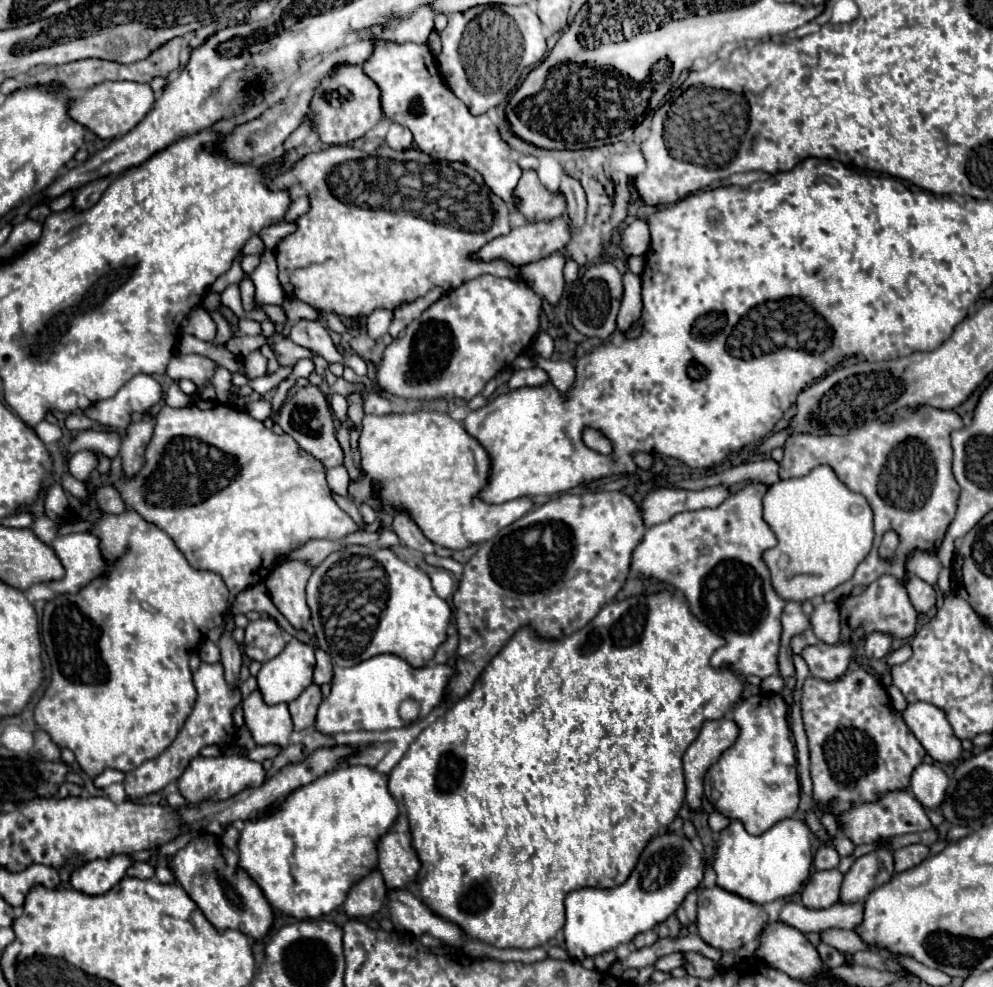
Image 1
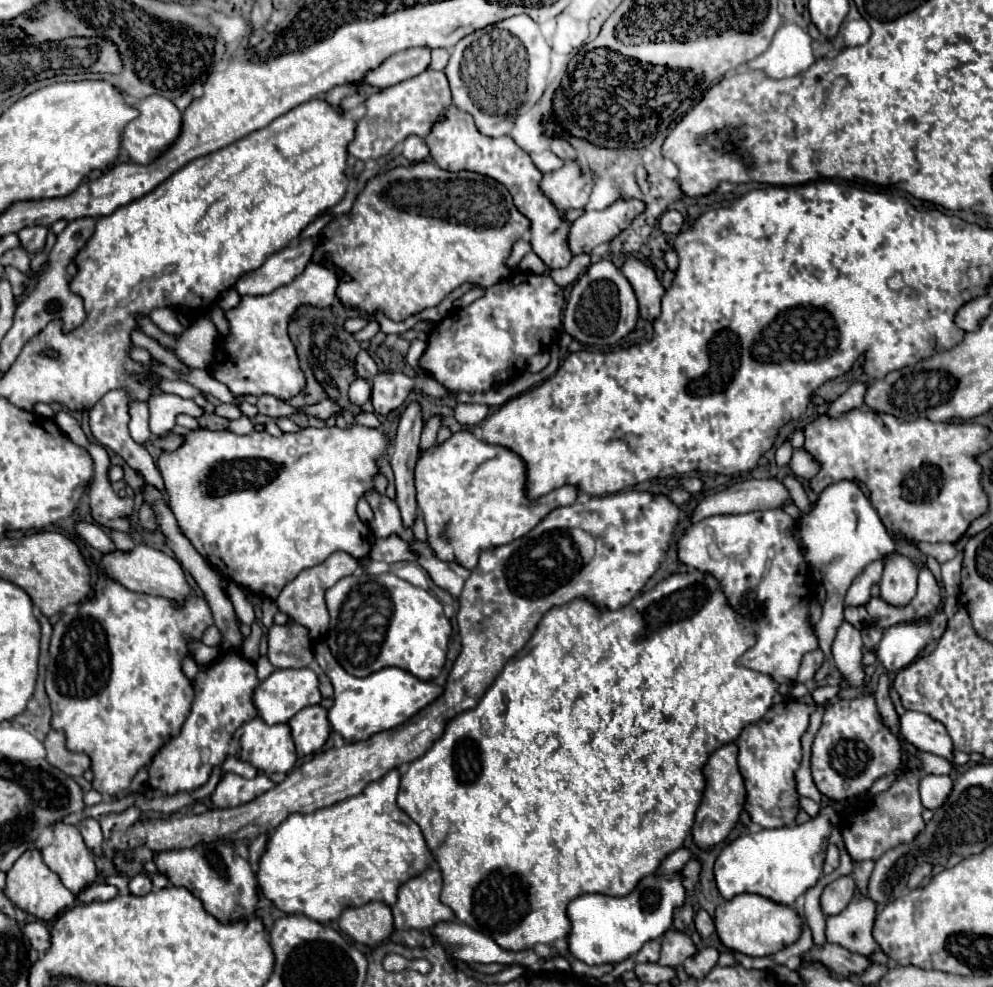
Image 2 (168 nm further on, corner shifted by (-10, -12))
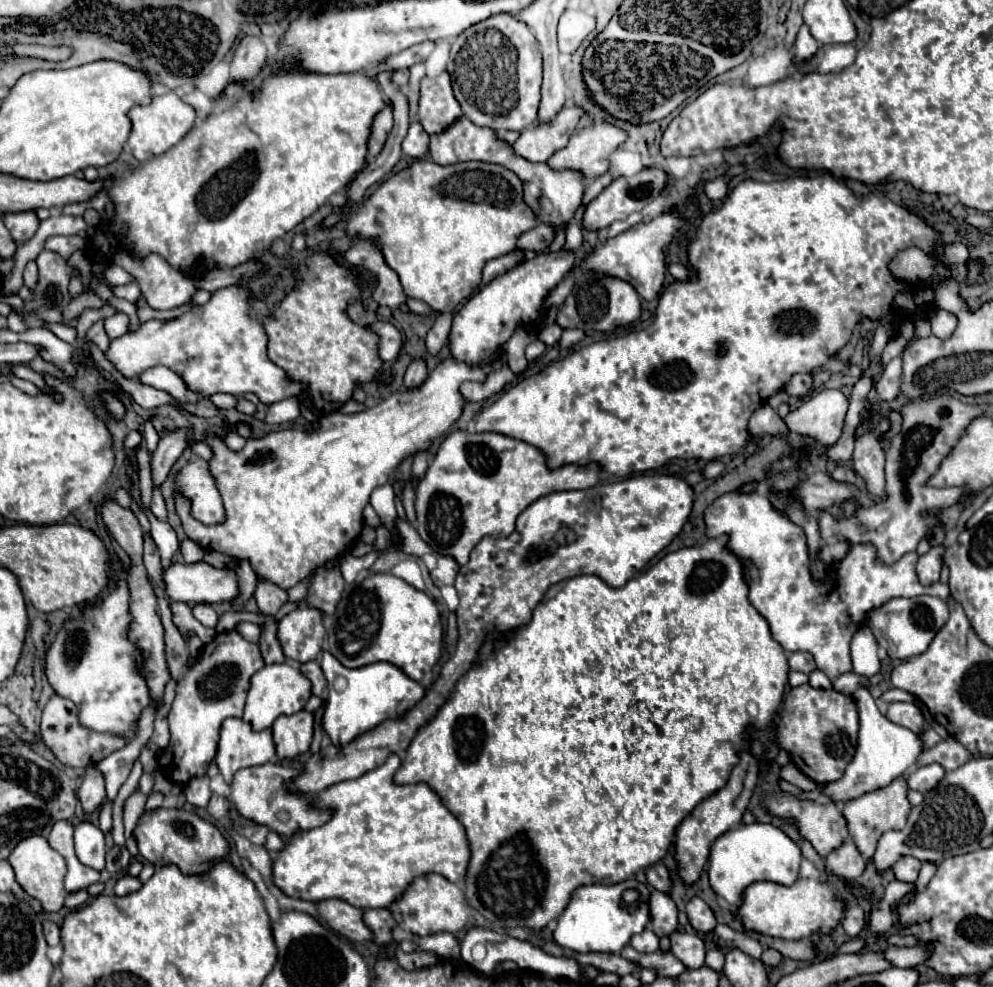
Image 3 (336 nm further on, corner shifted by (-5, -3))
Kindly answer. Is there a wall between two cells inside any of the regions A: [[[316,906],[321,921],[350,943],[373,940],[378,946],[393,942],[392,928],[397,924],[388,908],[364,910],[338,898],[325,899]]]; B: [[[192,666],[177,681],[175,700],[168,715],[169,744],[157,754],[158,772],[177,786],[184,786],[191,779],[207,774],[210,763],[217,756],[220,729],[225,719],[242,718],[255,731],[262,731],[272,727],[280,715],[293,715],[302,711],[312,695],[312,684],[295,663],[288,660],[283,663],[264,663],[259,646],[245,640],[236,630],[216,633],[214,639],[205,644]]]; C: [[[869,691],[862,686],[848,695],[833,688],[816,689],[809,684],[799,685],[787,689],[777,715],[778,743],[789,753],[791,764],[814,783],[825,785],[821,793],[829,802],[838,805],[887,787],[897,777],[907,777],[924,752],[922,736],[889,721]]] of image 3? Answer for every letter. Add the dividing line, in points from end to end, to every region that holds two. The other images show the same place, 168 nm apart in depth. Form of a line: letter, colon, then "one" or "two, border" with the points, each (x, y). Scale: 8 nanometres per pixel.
A: two, border (364, 910), (362, 919), (370, 929), (373, 939)
B: two, border (266, 664), (249, 679), (242, 718)
C: two, border (852, 695), (857, 708), (859, 726), (855, 752), (840, 777), (825, 785)

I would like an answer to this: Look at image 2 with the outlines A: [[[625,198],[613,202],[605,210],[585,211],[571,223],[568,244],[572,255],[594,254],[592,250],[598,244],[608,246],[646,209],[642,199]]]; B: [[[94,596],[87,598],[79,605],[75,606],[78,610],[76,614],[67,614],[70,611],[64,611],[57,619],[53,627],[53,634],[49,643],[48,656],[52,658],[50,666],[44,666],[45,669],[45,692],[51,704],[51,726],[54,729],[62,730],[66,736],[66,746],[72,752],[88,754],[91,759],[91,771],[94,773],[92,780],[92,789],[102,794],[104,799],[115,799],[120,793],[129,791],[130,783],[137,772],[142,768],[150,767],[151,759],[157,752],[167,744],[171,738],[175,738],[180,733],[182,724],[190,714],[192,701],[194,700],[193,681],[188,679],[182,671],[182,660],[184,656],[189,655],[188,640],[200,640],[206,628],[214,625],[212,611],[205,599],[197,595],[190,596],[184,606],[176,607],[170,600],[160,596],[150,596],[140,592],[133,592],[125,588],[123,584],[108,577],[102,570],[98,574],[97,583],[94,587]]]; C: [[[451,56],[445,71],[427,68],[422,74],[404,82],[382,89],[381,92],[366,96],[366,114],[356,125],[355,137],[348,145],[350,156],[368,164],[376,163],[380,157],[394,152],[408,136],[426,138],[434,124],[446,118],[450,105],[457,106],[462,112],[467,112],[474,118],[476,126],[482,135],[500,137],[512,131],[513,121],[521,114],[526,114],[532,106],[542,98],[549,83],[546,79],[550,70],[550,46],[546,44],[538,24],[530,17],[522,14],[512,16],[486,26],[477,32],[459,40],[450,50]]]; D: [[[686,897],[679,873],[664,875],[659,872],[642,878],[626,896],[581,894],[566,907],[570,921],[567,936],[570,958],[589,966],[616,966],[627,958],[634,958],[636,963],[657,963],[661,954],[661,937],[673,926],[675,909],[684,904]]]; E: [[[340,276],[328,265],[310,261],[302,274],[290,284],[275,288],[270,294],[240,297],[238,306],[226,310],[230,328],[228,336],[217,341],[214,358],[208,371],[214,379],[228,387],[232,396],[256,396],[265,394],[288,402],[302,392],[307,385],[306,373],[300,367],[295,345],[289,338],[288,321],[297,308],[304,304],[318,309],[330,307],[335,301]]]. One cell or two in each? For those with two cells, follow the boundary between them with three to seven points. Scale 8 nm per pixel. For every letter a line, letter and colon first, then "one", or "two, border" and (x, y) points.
A: one
B: one
C: two, border (445, 71), (449, 88), (453, 104)
D: two, border (659, 940), (657, 938), (649, 939), (634, 957)
E: one

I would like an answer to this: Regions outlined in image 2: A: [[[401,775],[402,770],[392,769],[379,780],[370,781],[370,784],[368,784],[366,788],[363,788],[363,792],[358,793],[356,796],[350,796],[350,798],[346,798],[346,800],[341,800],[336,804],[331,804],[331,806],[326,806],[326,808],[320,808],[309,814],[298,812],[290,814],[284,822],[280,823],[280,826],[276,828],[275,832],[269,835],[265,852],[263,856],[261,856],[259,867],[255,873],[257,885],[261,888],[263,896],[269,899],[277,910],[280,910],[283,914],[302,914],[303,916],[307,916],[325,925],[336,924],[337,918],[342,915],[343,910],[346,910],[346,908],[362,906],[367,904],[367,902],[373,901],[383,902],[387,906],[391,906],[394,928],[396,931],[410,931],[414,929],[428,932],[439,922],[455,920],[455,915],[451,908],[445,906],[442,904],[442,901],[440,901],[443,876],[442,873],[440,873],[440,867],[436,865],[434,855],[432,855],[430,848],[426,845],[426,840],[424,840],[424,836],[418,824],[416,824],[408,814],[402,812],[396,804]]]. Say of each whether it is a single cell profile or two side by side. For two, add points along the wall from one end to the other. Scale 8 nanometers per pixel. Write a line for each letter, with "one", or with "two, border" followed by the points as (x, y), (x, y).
A: two, border (435, 864), (408, 879), (397, 890), (393, 906)

